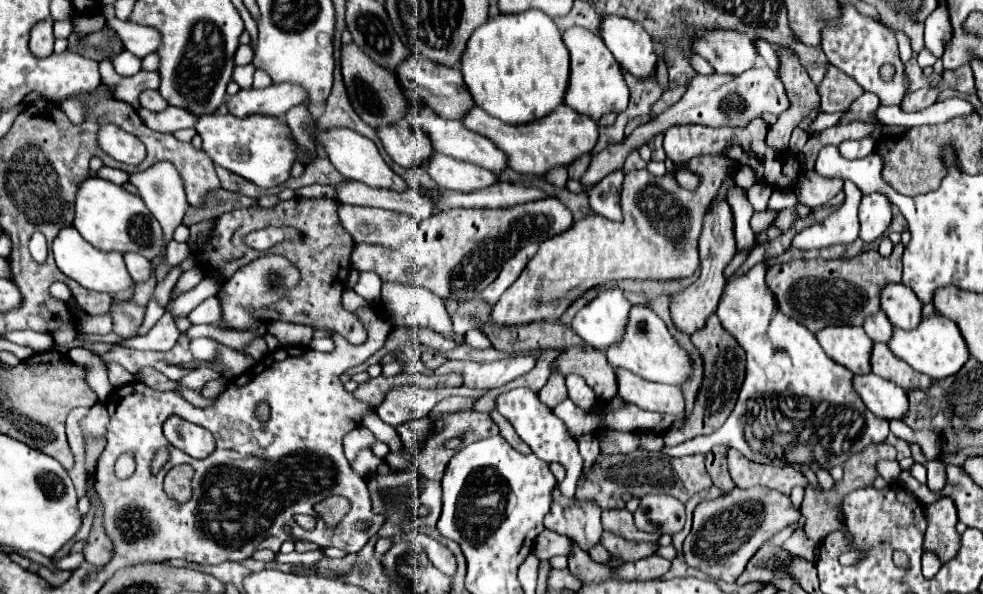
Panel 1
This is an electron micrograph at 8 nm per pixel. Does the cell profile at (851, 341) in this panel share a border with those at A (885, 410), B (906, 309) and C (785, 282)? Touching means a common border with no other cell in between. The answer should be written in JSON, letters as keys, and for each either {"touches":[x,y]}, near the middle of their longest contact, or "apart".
{"A":{"touches":[863,374]},"B":"apart","C":{"touches":[839,325]}}

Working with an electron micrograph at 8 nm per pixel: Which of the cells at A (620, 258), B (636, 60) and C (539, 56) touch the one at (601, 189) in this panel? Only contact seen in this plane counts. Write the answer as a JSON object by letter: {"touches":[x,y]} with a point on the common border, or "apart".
{"A":{"touches":[619,205]},"B":"apart","C":"apart"}

